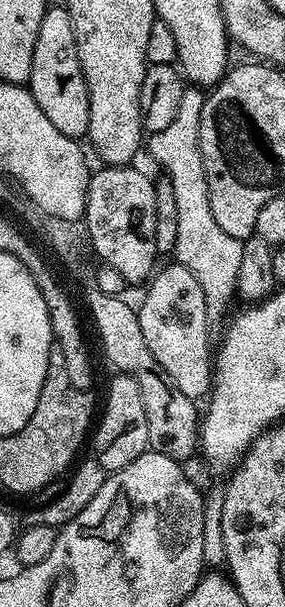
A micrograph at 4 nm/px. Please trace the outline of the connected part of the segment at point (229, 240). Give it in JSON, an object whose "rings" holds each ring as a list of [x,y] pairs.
{"rings":[[[186,86],[181,95],[181,99],[179,101],[179,107],[177,107],[177,114],[173,119],[172,123],[166,127],[164,130],[157,131],[156,133],[150,134],[146,138],[145,141],[145,149],[146,152],[151,152],[151,157],[156,161],[157,164],[160,165],[161,168],[164,169],[165,172],[165,180],[169,183],[173,183],[173,196],[175,196],[175,202],[177,203],[177,243],[175,244],[175,251],[173,254],[174,260],[178,262],[178,264],[183,265],[189,271],[193,271],[193,275],[197,279],[197,283],[201,283],[201,292],[205,295],[205,315],[207,316],[207,335],[208,338],[215,339],[222,334],[225,328],[225,316],[223,315],[227,311],[227,300],[230,299],[236,294],[235,284],[237,283],[237,271],[241,271],[241,251],[243,250],[243,242],[238,241],[237,239],[233,239],[233,235],[225,235],[225,230],[217,224],[217,219],[213,216],[213,207],[209,207],[209,183],[205,179],[205,163],[201,159],[201,143],[199,142],[199,131],[200,131],[200,119],[201,119],[201,111],[204,109],[204,103],[206,101],[206,94],[202,88],[198,86]]]}

